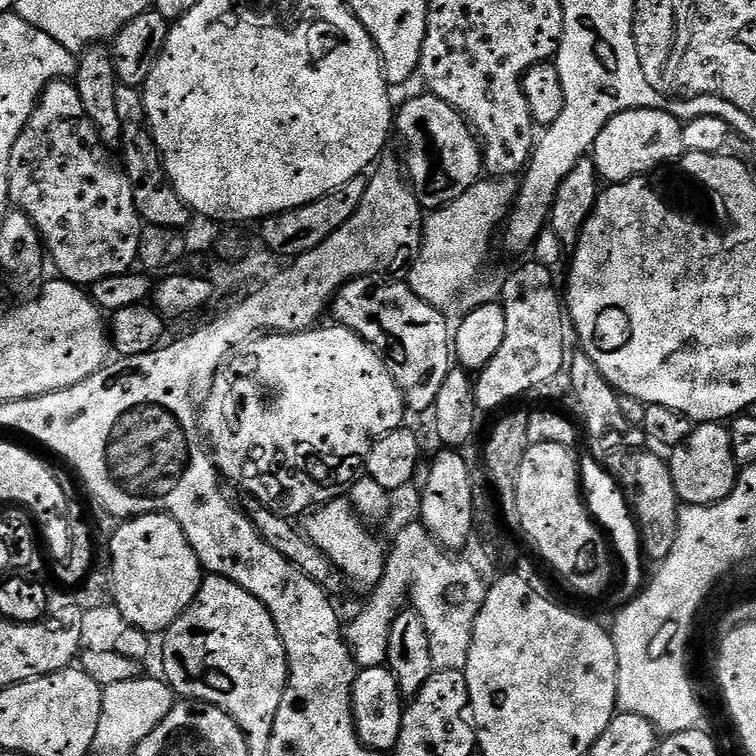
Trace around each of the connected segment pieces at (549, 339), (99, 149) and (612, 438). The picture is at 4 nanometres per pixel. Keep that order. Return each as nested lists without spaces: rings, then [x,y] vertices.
[[[529,262],[529,264],[522,265],[517,272],[510,273],[508,281],[506,281],[505,284],[502,284],[502,303],[504,305],[504,313],[506,314],[506,338],[502,341],[502,346],[498,350],[498,354],[494,354],[494,358],[490,358],[490,366],[483,368],[475,377],[477,409],[500,408],[507,400],[516,400],[519,396],[527,397],[534,390],[534,386],[539,386],[541,382],[546,382],[546,378],[554,378],[554,374],[565,371],[566,352],[564,356],[564,324],[566,328],[566,308],[562,303],[561,293],[560,296],[556,293],[556,280],[552,277],[552,274],[554,274],[554,272],[551,267]]]
[[[51,80],[44,88],[36,109],[30,114],[22,134],[18,134],[18,142],[14,142],[14,150],[10,150],[10,178],[8,179],[8,199],[19,211],[25,212],[30,222],[40,232],[40,238],[44,242],[47,259],[57,268],[63,279],[69,280],[71,284],[90,286],[102,278],[110,278],[114,274],[133,271],[140,254],[140,237],[142,235],[142,221],[138,210],[134,206],[134,194],[132,183],[128,181],[127,171],[119,163],[112,161],[109,145],[100,140],[98,130],[90,122],[86,110],[82,110],[82,98],[78,98],[78,90],[72,80]]]
[[[576,350],[573,356],[571,353],[566,370],[570,374],[574,400],[580,403],[580,412],[584,415],[584,428],[588,431],[588,440],[593,448],[591,451],[596,454],[611,454],[643,449],[646,444],[644,429],[626,422],[626,417],[622,415],[622,409],[618,406],[620,396],[616,389],[610,387],[606,378],[602,378],[602,370],[598,370],[598,366],[590,362],[587,354],[582,350]]]

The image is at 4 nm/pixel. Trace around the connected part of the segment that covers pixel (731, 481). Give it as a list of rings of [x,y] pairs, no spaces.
[[[723,423],[696,424],[690,438],[671,449],[667,462],[670,478],[674,478],[674,490],[685,505],[717,504],[725,500],[736,485],[738,465],[728,428]]]

